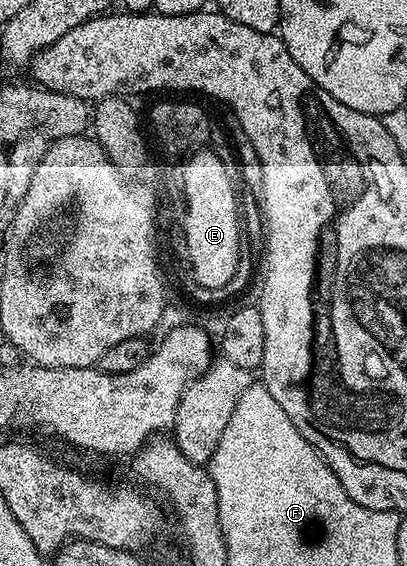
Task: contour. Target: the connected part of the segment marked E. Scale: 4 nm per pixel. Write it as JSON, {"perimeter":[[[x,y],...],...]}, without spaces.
{"perimeter":[[[196,150],[184,164],[184,204],[188,213],[184,216],[184,244],[188,247],[188,260],[192,263],[191,279],[204,287],[224,287],[239,268],[240,212],[236,209],[236,188],[232,185],[229,165],[224,164],[211,150]]]}

